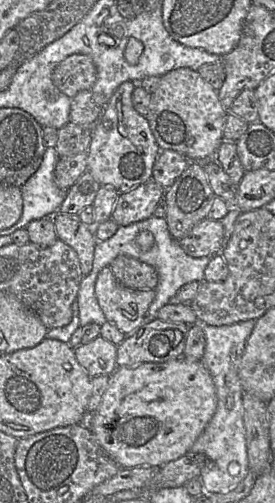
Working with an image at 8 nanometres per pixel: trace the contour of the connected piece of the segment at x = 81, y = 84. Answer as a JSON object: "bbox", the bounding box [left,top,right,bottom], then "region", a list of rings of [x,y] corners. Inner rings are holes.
{"bbox":[53,54,97,98],"region":[[[73,54],[60,62],[53,70],[53,84],[69,98],[81,91],[92,89],[97,80],[97,68],[92,58],[85,54]]]}

